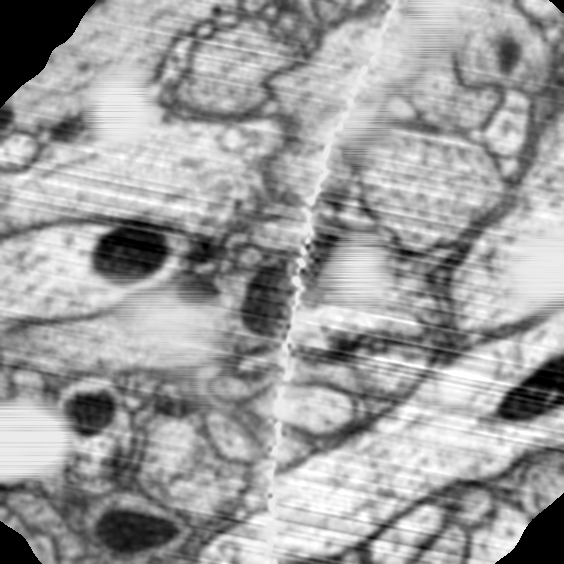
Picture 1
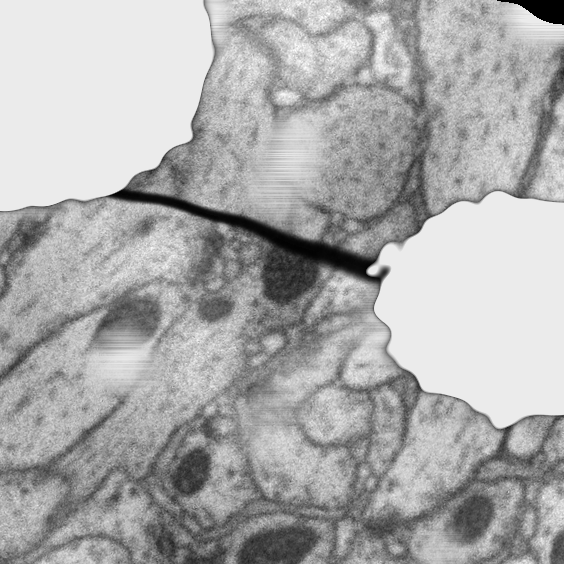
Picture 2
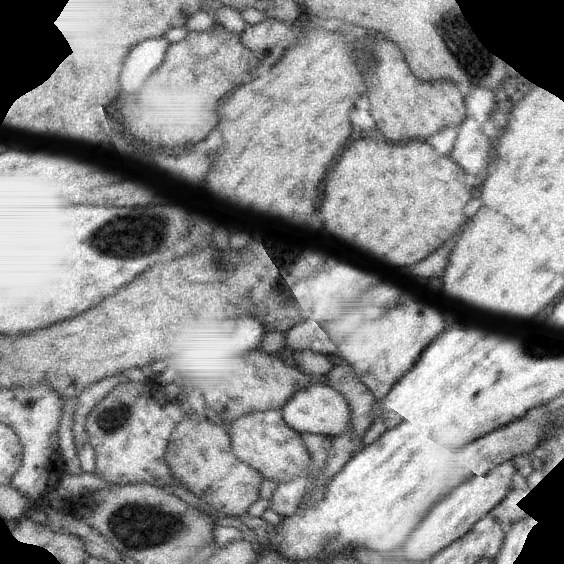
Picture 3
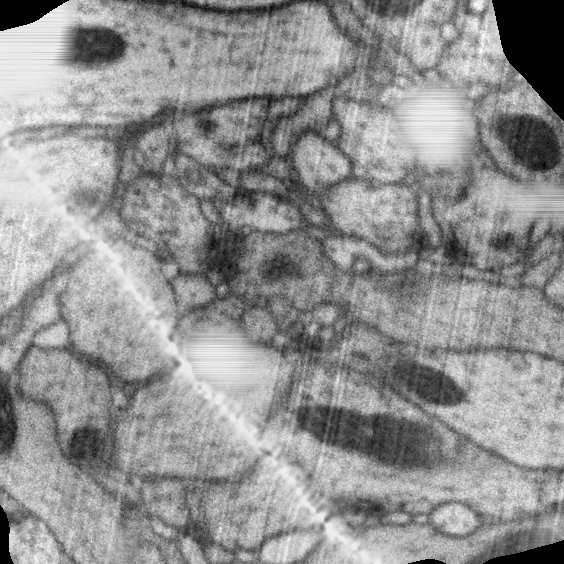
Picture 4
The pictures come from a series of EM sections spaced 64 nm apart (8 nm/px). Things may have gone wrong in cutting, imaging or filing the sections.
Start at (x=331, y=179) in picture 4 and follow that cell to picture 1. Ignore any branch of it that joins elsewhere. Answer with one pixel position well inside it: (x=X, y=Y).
(x=318, y=409)

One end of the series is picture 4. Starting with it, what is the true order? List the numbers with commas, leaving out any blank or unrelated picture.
4, 3, 2, 1

